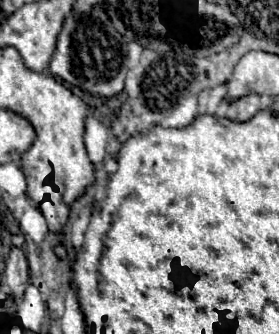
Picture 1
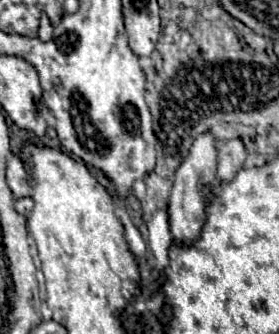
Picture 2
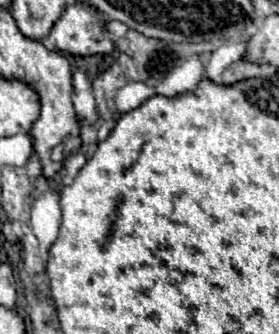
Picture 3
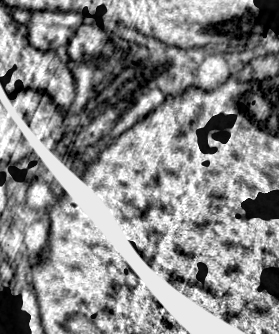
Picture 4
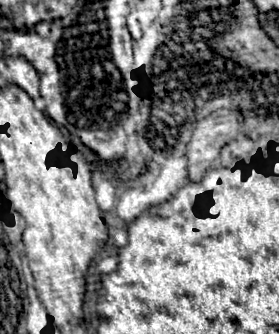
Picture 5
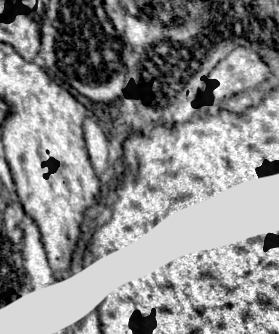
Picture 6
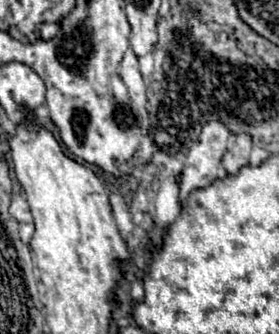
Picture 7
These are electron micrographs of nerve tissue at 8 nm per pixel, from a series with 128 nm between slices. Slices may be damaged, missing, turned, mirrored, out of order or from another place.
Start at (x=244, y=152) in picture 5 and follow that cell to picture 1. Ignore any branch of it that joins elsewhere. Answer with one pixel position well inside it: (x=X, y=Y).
(x=245, y=109)

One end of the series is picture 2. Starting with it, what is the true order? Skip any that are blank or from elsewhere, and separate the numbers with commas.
2, 7, 5, 6, 1, 3, 4

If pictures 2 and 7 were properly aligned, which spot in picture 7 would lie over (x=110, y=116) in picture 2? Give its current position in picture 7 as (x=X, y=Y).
(x=112, y=128)

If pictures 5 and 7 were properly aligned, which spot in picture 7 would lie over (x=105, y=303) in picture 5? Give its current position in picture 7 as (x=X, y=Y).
(x=116, y=298)

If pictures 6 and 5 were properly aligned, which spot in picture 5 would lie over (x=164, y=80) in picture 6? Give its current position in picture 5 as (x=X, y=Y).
(x=167, y=109)

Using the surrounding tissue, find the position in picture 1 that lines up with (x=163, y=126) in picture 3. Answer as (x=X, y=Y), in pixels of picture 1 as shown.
(x=168, y=148)

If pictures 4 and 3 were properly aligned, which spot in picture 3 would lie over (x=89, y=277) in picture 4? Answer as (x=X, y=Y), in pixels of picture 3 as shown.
(x=88, y=249)

